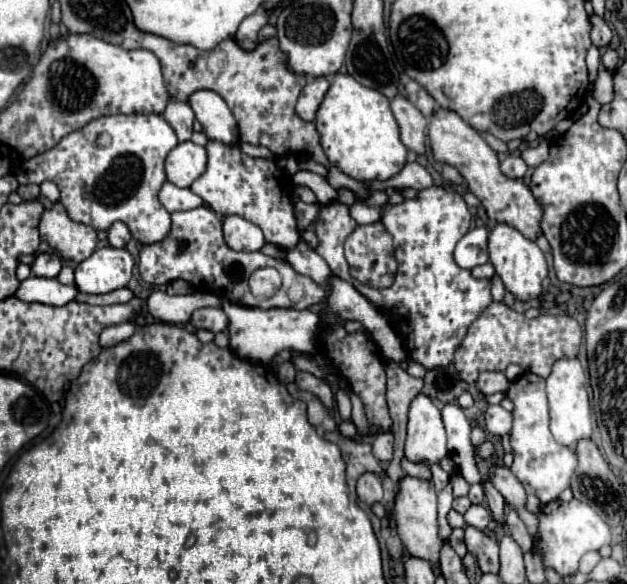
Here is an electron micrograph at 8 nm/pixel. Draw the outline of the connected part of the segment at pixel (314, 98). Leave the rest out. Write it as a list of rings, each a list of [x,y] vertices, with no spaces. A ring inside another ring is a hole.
[[[317,77],[317,79],[309,79],[307,85],[303,87],[301,95],[299,95],[299,101],[297,101],[297,115],[303,119],[303,121],[315,121],[315,115],[317,115],[317,109],[325,97],[329,89],[329,81],[325,77]]]

